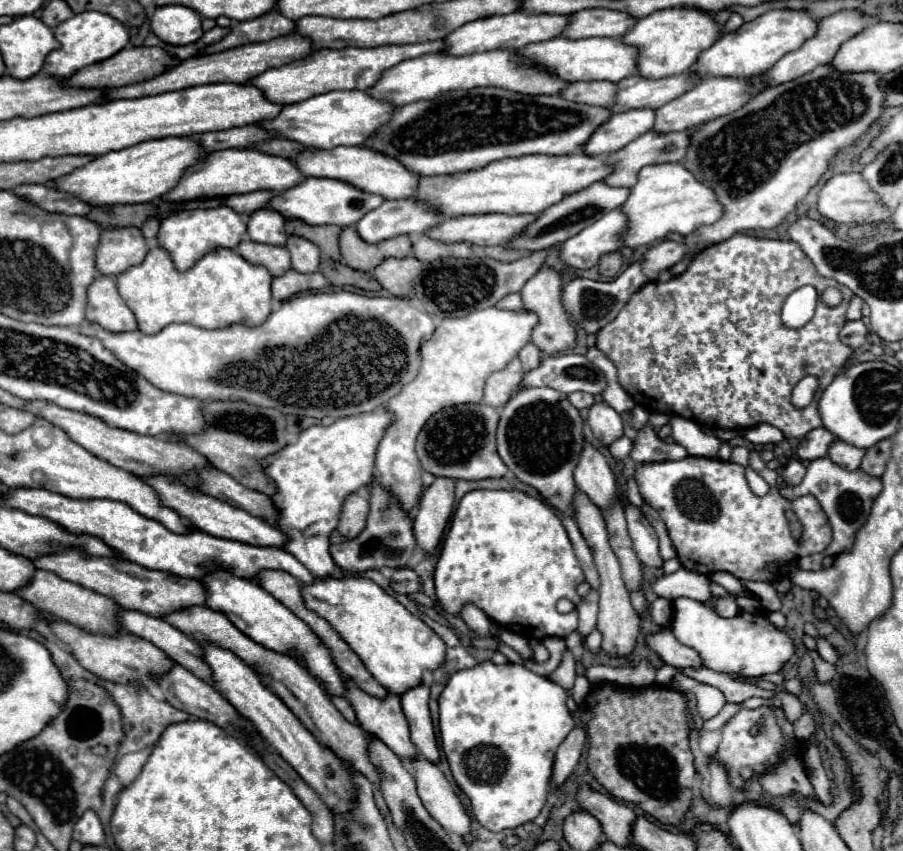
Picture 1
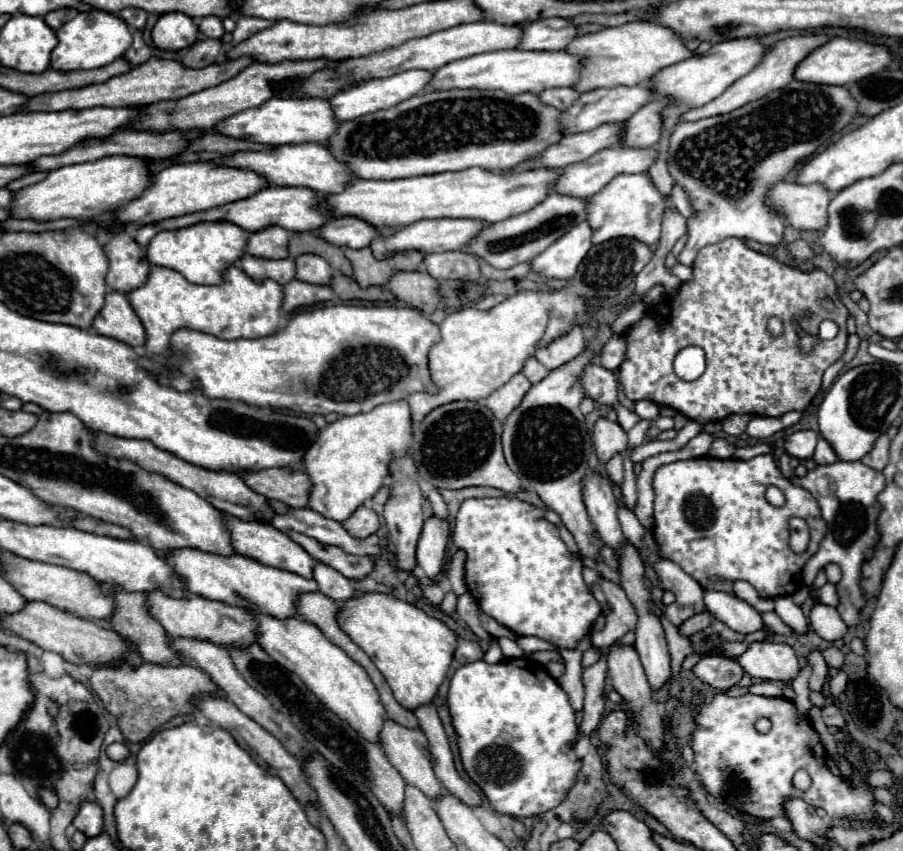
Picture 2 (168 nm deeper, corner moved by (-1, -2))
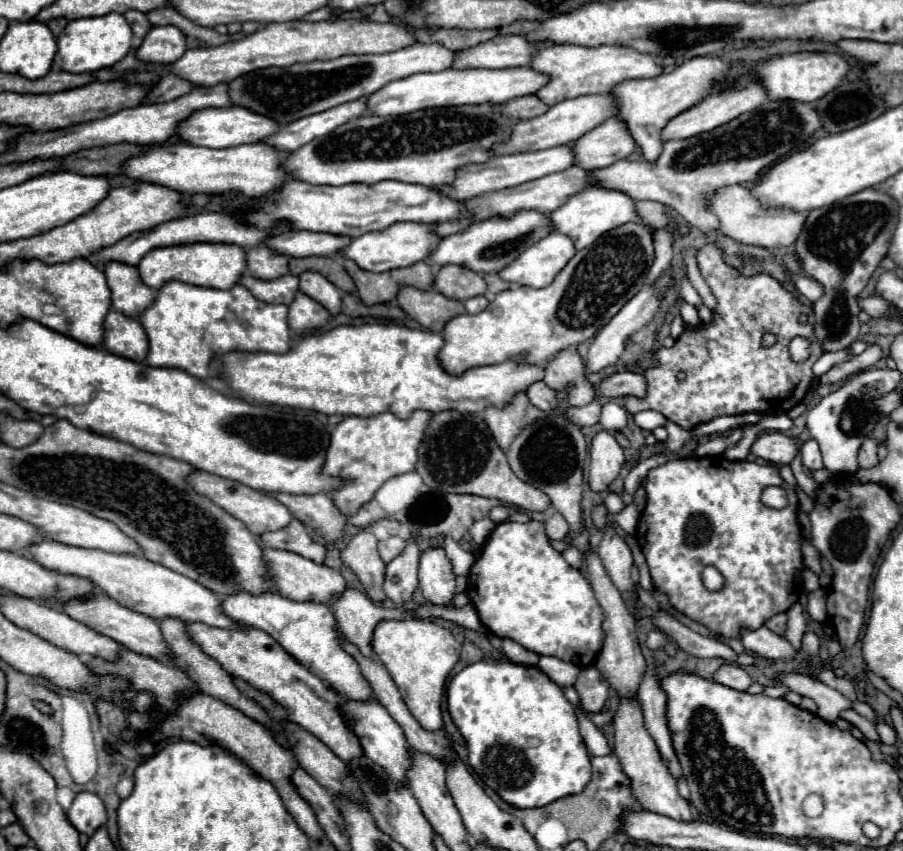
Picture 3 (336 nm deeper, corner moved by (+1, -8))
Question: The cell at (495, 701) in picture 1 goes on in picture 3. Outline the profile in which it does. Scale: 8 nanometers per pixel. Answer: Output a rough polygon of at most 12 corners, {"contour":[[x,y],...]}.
{"contour":[[538,667],[448,685],[468,763],[512,807],[580,793],[574,705]]}

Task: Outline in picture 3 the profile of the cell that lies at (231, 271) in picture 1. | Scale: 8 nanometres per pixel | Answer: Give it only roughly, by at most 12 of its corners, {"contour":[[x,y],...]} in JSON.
{"contour":[[166,281],[138,321],[150,367],[204,379],[288,351],[286,305]]}

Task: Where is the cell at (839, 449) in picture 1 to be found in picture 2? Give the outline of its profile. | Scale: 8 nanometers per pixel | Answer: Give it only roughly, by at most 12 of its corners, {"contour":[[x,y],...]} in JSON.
{"contour":[[818,439],[812,459],[818,465],[830,465],[838,461],[836,453],[824,441]]}

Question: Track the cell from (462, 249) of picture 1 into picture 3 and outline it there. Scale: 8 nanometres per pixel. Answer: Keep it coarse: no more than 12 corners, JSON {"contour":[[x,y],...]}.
{"contour":[[446,265],[434,275],[434,289],[450,299],[486,293],[476,271]]}

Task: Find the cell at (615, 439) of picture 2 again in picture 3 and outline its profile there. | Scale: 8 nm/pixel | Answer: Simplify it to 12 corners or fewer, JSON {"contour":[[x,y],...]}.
{"contour":[[610,431],[590,445],[590,489],[608,491],[624,463]]}

